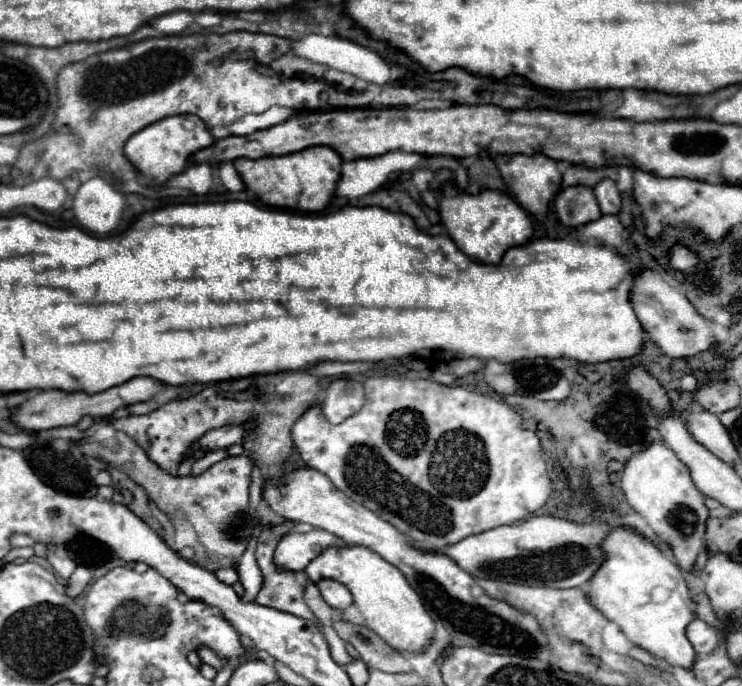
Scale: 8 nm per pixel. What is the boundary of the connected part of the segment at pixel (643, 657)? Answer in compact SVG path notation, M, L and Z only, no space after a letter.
M634 647L634 649L630 651L630 657L636 659L636 661L640 661L640 663L644 663L646 667L654 667L654 669L660 667L658 661L656 661L648 651L644 651L644 649L640 649L640 647Z

